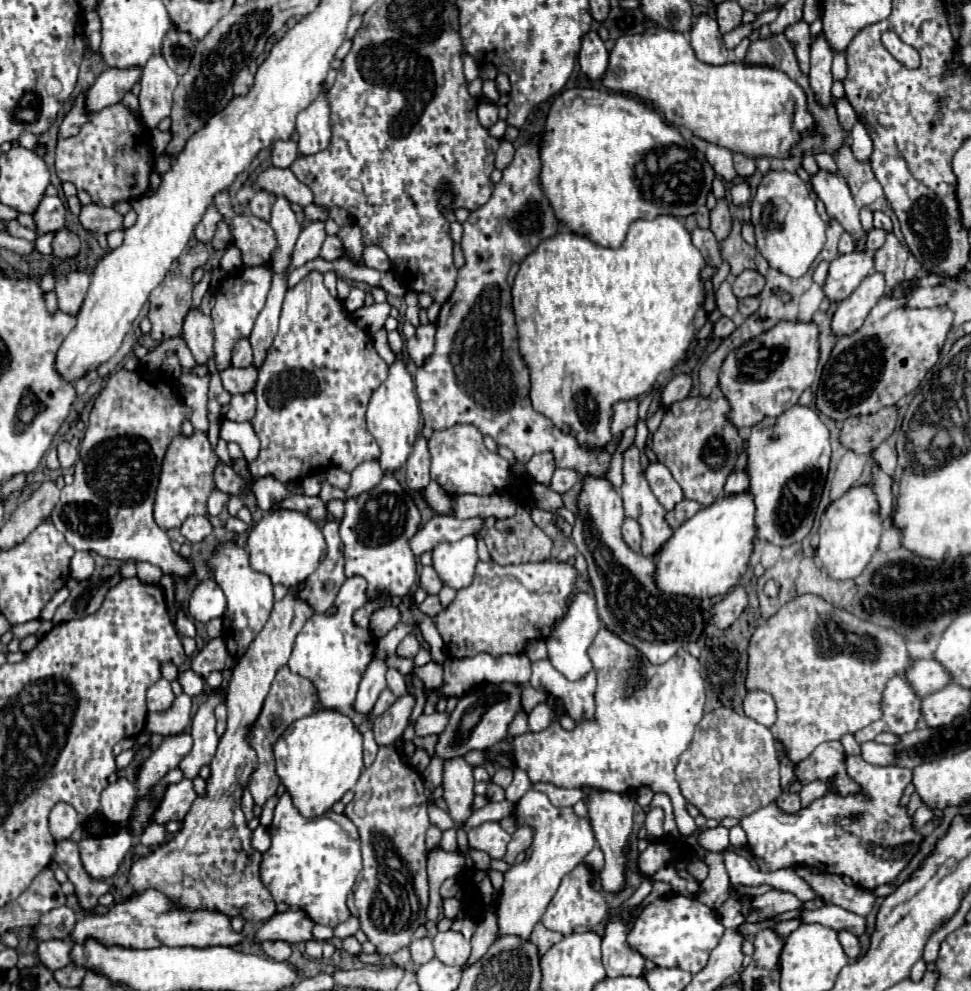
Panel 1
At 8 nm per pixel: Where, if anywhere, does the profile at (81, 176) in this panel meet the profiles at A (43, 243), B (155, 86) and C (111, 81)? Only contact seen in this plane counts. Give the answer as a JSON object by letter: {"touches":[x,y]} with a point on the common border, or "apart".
{"A":"apart","B":{"touches":[144,124]},"C":{"touches":[106,106]}}

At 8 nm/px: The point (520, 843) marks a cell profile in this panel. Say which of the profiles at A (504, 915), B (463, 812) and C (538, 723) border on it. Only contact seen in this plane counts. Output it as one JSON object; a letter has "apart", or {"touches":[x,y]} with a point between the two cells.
{"A":{"touches":[532,836]},"B":"apart","C":"apart"}

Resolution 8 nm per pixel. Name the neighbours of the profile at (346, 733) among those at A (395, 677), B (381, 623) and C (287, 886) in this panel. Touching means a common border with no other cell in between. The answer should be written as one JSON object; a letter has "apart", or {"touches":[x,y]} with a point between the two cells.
{"A":"apart","B":"apart","C":{"touches":[297,809]}}

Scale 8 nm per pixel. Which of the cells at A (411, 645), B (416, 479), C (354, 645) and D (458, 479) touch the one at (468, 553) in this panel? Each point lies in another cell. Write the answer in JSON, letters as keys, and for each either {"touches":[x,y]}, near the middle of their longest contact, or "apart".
{"A":"apart","B":"apart","C":"apart","D":"apart"}

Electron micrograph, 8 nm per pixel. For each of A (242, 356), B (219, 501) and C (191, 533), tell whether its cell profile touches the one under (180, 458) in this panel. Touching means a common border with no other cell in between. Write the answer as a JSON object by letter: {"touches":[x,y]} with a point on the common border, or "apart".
{"A":"apart","B":{"touches":[206,501]},"C":{"touches":[190,516]}}

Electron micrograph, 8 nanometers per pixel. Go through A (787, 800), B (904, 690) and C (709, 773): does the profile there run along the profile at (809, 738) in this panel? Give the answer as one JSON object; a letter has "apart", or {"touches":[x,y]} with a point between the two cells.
{"A":"apart","B":{"touches":[879,703]},"C":{"touches":[772,734]}}

